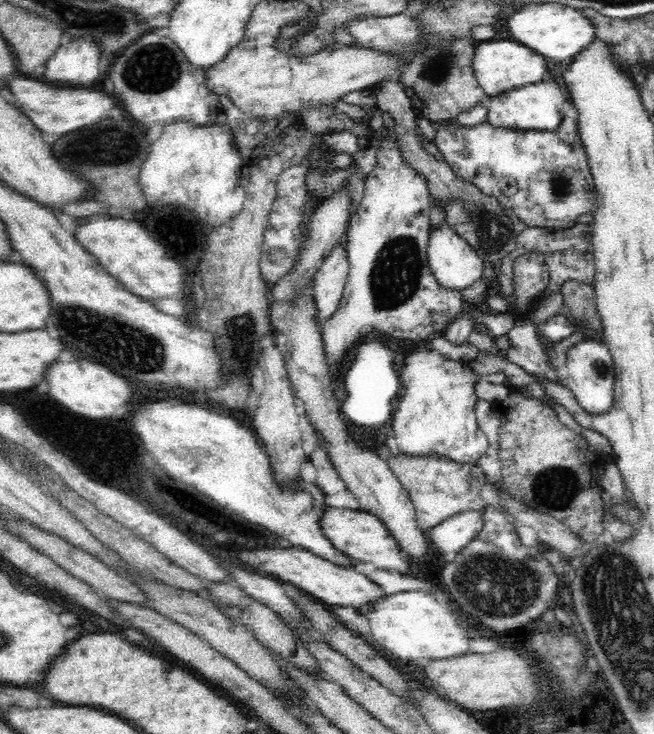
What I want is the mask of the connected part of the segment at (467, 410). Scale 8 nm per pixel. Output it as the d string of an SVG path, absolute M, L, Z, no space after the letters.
M418 346L408 354L408 358L404 362L404 374L399 373L401 386L404 386L404 396L395 401L396 409L392 418L400 455L436 454L458 462L458 464L475 465L486 454L486 450L490 446L489 439L479 428L475 413L478 398L474 393L474 384L482 379L482 376L469 366L471 362L448 359L441 352L432 350L432 348L426 350L424 346Z

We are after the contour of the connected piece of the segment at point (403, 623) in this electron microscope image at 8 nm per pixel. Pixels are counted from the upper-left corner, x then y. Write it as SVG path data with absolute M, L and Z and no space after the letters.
M405 591L386 595L358 613L368 617L368 626L372 632L373 647L387 657L400 658L402 661L424 662L461 657L468 652L470 636L460 630L454 614L440 606L438 598L422 591Z

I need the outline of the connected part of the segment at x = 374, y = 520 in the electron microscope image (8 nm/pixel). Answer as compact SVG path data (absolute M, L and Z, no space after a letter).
M326 508L326 512L321 516L321 531L336 550L360 562L370 562L376 568L396 570L400 574L408 574L412 568L408 556L402 558L401 547L397 546L396 538L390 534L389 527L376 515L348 508Z

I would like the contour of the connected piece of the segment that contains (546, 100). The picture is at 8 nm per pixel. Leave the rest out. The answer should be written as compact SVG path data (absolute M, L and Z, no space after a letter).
M547 77L541 82L488 98L487 121L492 126L509 127L510 130L554 131L562 122L564 101L568 101L568 90L554 77Z

